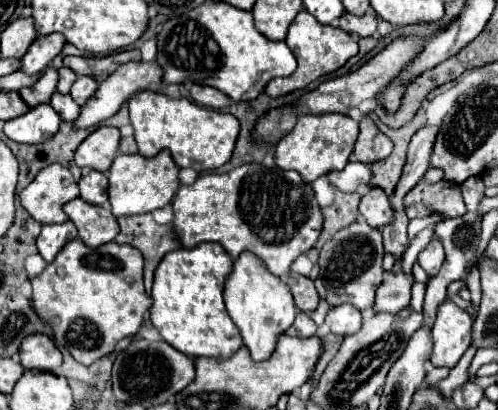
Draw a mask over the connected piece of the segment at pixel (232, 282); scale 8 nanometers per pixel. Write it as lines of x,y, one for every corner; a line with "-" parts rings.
249,250
239,254
239,258
233,262
233,270
225,280
223,300
231,320
241,330
243,344
247,344
251,356
257,362
271,356
277,336
293,324
297,314
297,306
293,302
289,286
279,276
271,274
269,268
261,262
261,258

